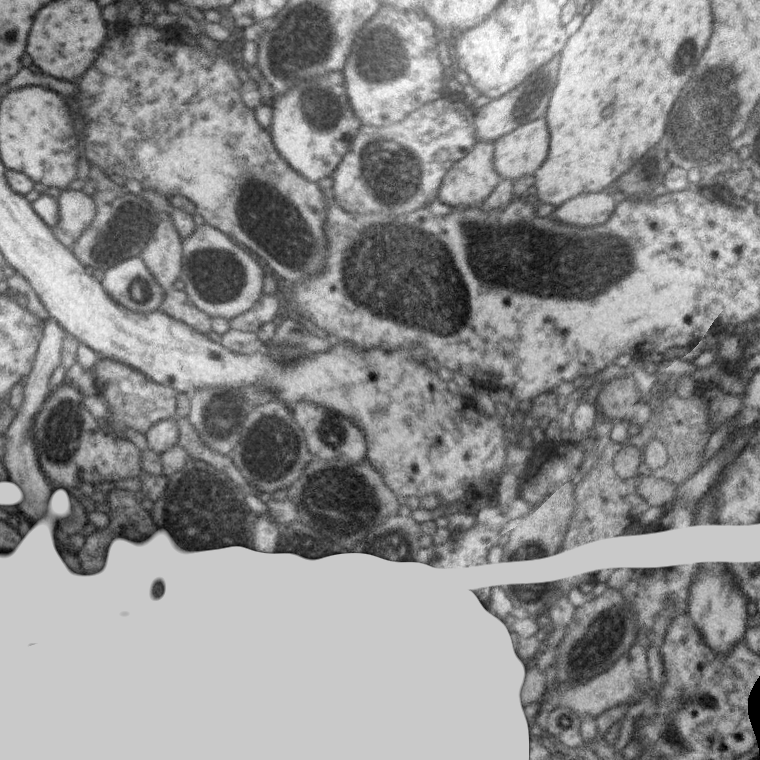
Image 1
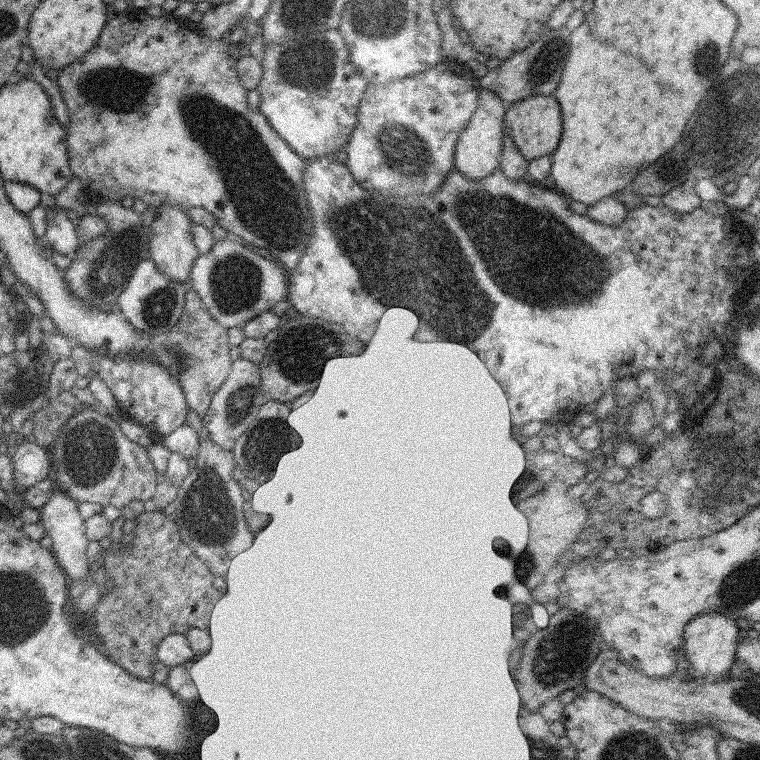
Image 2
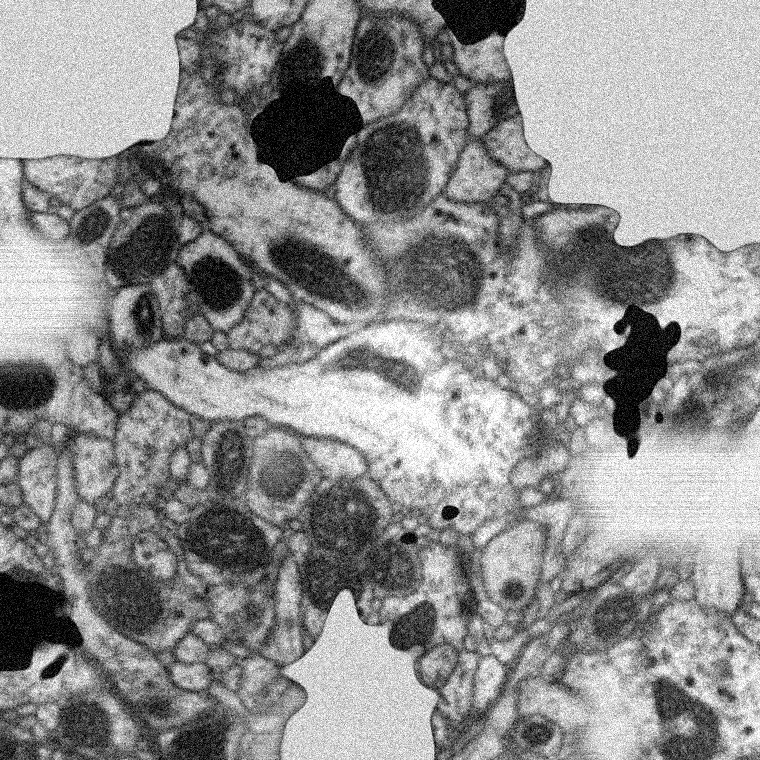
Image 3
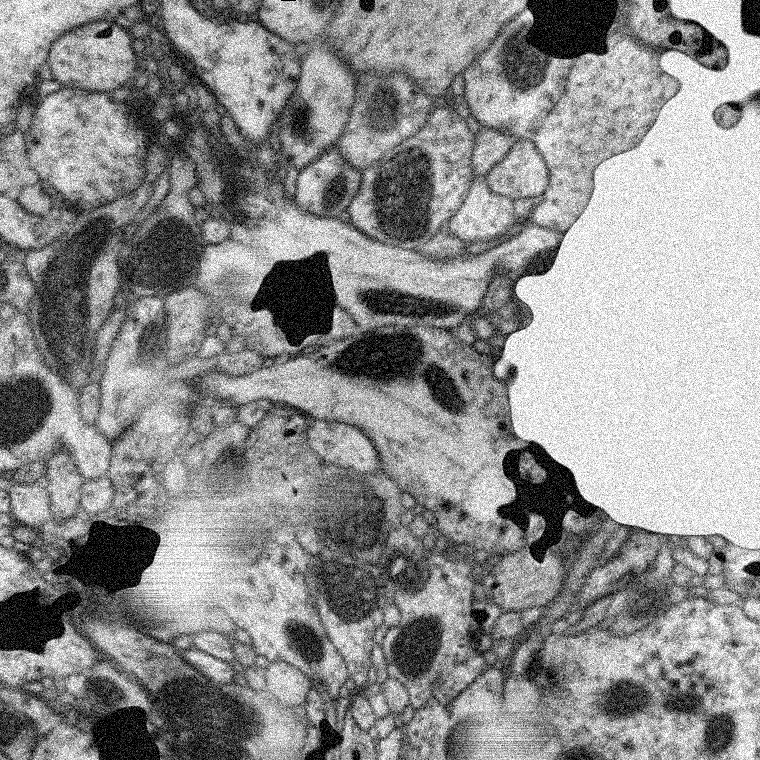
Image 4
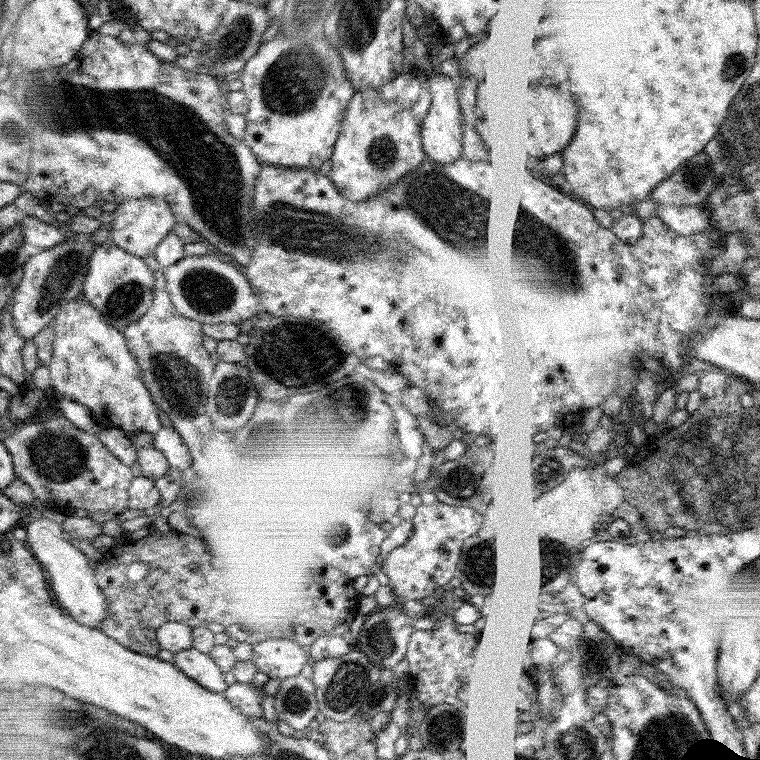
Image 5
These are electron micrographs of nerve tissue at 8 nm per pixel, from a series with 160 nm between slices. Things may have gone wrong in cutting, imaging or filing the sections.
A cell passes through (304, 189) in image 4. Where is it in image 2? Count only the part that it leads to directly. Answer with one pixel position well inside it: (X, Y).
(311, 87)

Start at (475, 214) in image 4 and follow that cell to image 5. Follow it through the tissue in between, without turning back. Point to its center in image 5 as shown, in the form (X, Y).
(441, 136)

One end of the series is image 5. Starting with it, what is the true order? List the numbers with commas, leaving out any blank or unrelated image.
5, 2, 1, 3, 4

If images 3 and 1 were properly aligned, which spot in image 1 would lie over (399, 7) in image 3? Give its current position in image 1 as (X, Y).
(410, 32)

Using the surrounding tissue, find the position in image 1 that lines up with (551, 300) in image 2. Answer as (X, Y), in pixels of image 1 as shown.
(526, 286)

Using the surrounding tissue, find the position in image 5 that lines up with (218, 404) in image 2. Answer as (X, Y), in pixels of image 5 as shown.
(201, 409)

